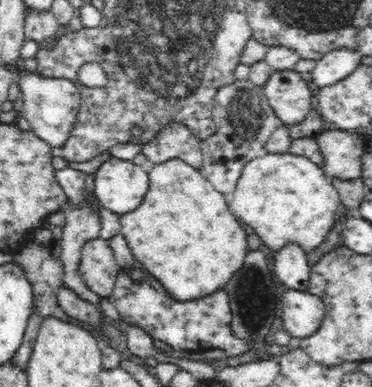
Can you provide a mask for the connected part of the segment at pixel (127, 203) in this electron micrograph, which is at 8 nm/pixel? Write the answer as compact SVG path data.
M111 158L96 172L94 194L103 209L124 215L142 204L149 190L147 166Z

